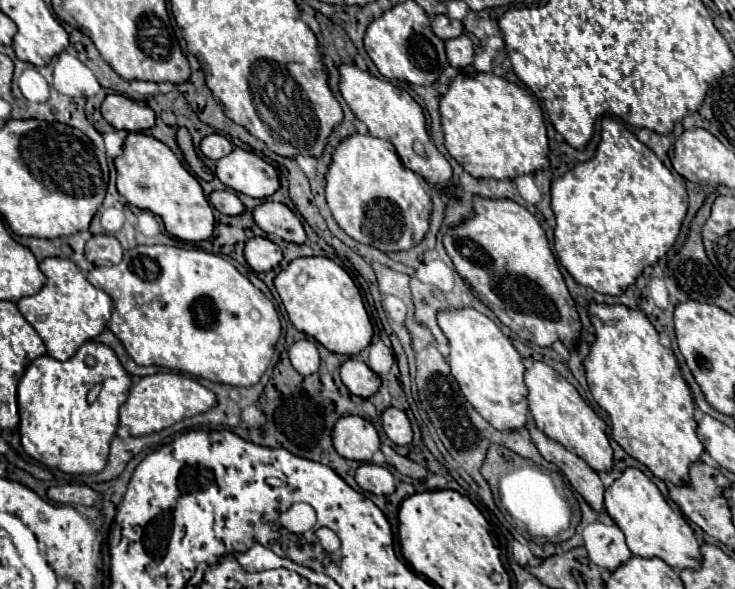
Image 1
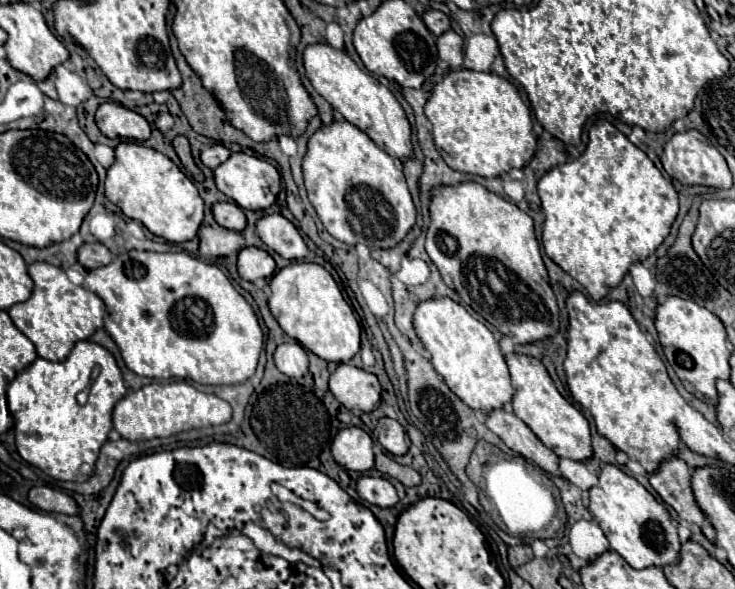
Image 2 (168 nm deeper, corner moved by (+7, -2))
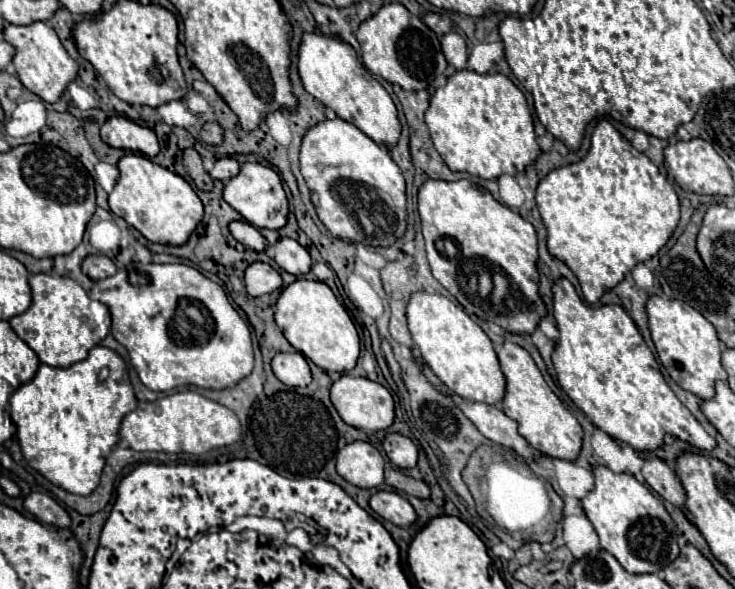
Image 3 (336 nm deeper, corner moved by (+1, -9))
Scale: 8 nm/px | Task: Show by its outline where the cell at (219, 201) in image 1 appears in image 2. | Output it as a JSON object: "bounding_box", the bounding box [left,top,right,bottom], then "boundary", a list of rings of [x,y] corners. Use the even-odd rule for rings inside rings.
{"bounding_box":[213,202,247,232],"boundary":[[[217,202],[213,206],[213,216],[215,216],[217,224],[221,224],[227,230],[243,232],[247,226],[247,218],[235,202]]]}

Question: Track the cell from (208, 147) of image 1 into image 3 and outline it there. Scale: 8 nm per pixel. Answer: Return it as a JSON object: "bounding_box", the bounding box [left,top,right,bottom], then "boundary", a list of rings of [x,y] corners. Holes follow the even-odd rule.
{"bounding_box":[209,157,239,181],"boundary":[[[221,157],[215,161],[213,169],[209,171],[209,175],[213,179],[219,179],[219,181],[227,181],[231,177],[235,177],[239,173],[239,163],[233,159],[233,157]]]}

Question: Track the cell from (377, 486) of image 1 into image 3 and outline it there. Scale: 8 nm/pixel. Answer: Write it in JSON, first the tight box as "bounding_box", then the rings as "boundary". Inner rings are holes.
{"bounding_box":[369,491,417,527],"boundary":[[[377,491],[369,499],[369,505],[377,515],[381,515],[383,519],[387,519],[387,521],[391,521],[399,527],[401,525],[411,525],[417,519],[411,503],[395,491]]]}

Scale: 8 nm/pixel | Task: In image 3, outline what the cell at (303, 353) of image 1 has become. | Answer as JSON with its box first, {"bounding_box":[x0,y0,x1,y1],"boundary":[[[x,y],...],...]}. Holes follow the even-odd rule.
{"bounding_box":[271,351,311,387],"boundary":[[[293,351],[293,353],[277,353],[271,361],[273,373],[279,381],[289,387],[307,387],[311,383],[311,371],[307,359]]]}

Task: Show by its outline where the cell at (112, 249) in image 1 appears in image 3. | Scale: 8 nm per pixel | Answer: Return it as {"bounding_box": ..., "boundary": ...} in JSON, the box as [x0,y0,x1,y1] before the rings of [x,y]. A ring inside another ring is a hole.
{"bounding_box":[83,255,117,281],"boundary":[[[87,255],[83,259],[83,273],[95,281],[111,277],[115,271],[117,271],[115,263],[105,255]]]}

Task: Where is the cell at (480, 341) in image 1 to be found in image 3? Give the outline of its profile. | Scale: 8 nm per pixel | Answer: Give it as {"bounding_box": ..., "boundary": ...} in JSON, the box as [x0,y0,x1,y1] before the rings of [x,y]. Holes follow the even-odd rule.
{"bounding_box":[407,293,507,405],"boundary":[[[413,293],[407,305],[409,331],[423,361],[441,383],[467,401],[497,405],[507,393],[505,375],[487,333],[465,313],[463,307],[440,293]]]}

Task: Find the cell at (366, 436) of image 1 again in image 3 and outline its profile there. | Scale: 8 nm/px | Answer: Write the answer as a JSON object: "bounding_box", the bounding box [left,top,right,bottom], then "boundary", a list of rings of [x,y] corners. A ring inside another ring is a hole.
{"bounding_box":[337,441,383,487],"boundary":[[[353,441],[337,453],[337,473],[357,487],[379,487],[383,483],[383,457],[367,441]]]}

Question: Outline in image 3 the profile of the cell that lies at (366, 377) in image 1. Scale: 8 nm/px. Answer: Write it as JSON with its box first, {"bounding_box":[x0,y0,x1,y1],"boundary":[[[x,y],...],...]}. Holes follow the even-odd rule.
{"bounding_box":[331,375,395,431],"boundary":[[[341,375],[331,387],[331,403],[335,405],[337,413],[341,415],[341,419],[347,425],[353,425],[353,427],[363,429],[363,431],[387,429],[393,423],[393,417],[395,417],[391,393],[383,385],[379,385],[379,383],[375,383],[367,377]]]}

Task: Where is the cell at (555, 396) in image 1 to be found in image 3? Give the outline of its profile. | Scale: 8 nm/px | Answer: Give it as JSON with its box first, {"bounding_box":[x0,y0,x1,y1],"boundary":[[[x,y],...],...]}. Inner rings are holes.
{"bounding_box":[497,341,583,461],"boundary":[[[505,341],[497,355],[507,379],[507,393],[501,409],[519,423],[519,433],[529,441],[533,449],[543,455],[577,461],[583,447],[583,429],[572,411],[549,389],[531,355],[511,341]]]}

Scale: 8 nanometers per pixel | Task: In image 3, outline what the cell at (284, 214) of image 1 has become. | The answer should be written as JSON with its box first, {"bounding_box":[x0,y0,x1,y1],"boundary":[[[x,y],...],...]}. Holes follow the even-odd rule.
{"bounding_box":[271,237,311,277],"boundary":[[[281,237],[271,247],[271,255],[281,269],[285,269],[287,273],[291,273],[295,277],[305,275],[311,269],[311,255],[307,253],[307,249],[303,245],[299,245],[299,241],[295,241],[291,237]]]}

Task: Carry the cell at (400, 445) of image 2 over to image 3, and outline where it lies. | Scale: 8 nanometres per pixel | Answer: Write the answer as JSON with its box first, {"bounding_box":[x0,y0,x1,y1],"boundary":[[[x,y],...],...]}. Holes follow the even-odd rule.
{"bounding_box":[383,433,417,469],"boundary":[[[387,433],[383,449],[391,463],[397,465],[399,469],[411,469],[417,465],[417,447],[409,437],[401,433]]]}

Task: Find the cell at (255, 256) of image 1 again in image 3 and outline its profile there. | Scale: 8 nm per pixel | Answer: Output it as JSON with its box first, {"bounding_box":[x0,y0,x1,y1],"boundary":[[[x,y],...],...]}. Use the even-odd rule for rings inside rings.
{"bounding_box":[245,263,281,297],"boundary":[[[251,263],[245,269],[245,287],[253,297],[269,295],[281,287],[281,275],[269,263]]]}

